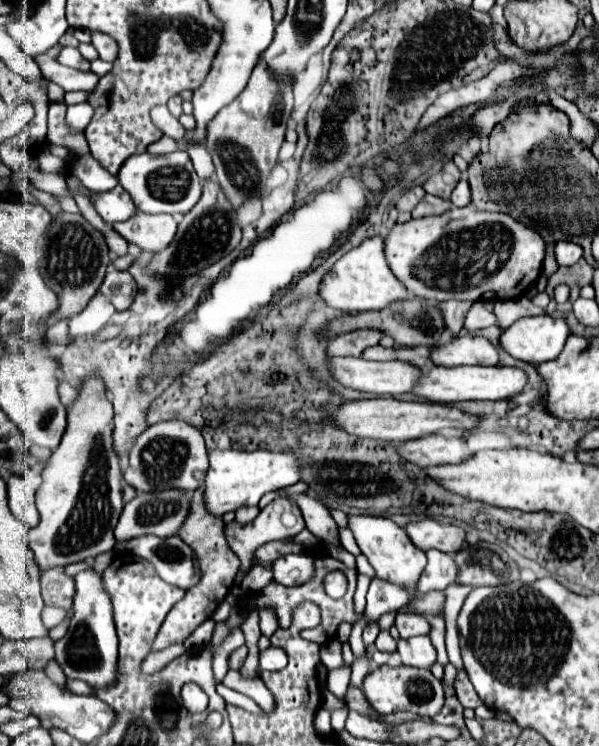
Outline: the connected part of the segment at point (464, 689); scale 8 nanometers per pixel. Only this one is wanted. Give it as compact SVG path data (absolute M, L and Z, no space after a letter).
M464 671L458 673L458 679L456 679L456 697L460 699L460 703L462 703L464 707L472 707L472 709L482 703L480 697L476 695L476 691L474 691L474 687L472 687L468 675L466 675Z

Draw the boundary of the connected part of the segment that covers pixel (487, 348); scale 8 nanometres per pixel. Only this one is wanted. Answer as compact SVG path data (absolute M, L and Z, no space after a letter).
M464 335L464 337L454 337L446 345L434 345L430 349L430 361L442 367L496 365L498 349L484 337Z

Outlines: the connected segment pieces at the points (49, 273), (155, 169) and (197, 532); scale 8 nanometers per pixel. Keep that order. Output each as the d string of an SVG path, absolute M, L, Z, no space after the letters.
M58 213L52 217L46 233L38 241L38 271L46 285L58 295L58 309L50 315L50 323L78 315L92 295L100 289L108 267L108 245L104 235L94 229L80 213Z
M174 151L170 155L152 155L152 153L140 153L130 157L120 173L118 173L120 185L130 193L134 205L144 213L188 213L202 195L200 179L192 167L192 161L184 151Z
M198 489L190 501L190 513L188 517L184 519L182 527L178 529L178 535L194 549L194 553L198 555L200 559L200 565L202 565L202 579L198 585L190 587L184 595L182 601L178 601L170 613L166 615L162 627L160 627L160 633L152 645L154 651L162 651L170 645L176 645L176 643L182 643L194 629L198 629L206 619L212 617L214 609L220 605L220 601L226 597L226 593L230 591L232 583L234 583L234 577L240 569L240 559L234 555L234 551L228 547L226 543L226 537L224 537L224 523L222 523L222 517L214 517L206 511L204 507L204 501L202 501L202 489Z

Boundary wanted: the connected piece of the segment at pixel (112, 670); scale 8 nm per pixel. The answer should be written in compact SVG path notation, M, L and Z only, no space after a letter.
M92 569L78 573L76 577L76 599L74 599L74 617L66 635L54 641L56 663L62 667L68 679L86 681L92 687L112 685L118 677L118 637L112 619L110 597L102 587L102 577Z

